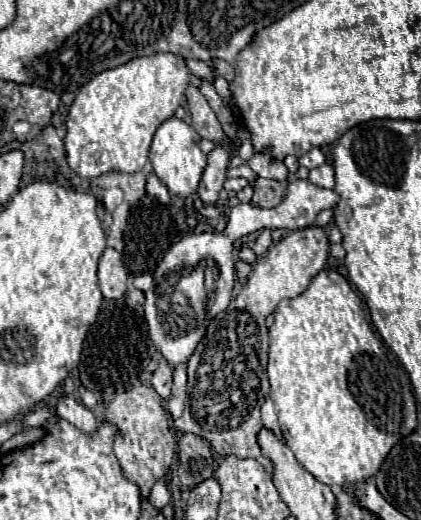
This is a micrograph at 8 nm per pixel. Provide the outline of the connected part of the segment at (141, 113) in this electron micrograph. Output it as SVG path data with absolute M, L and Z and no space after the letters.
M159 52L133 58L131 62L105 70L87 82L75 96L65 120L65 152L73 172L81 178L97 178L107 172L139 172L149 154L155 130L171 118L185 100L189 70L181 56Z

